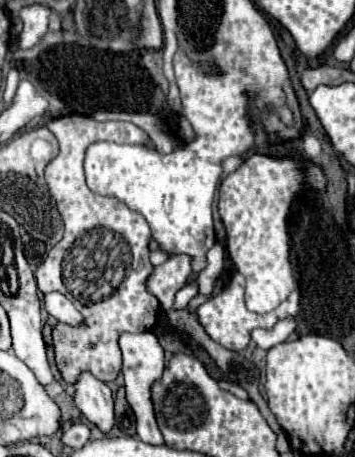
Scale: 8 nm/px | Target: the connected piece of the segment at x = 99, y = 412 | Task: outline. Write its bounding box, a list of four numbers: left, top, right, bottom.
[75,373,115,435]

